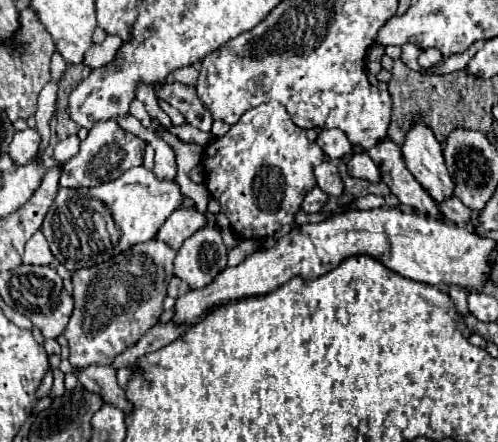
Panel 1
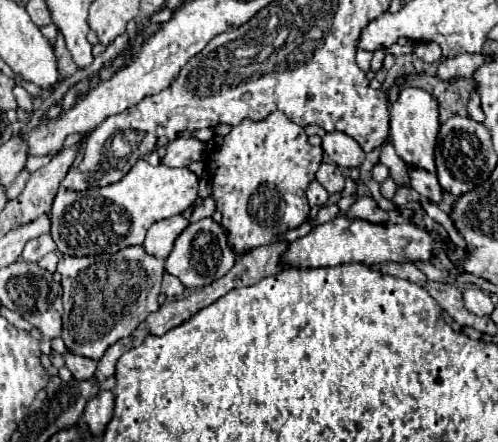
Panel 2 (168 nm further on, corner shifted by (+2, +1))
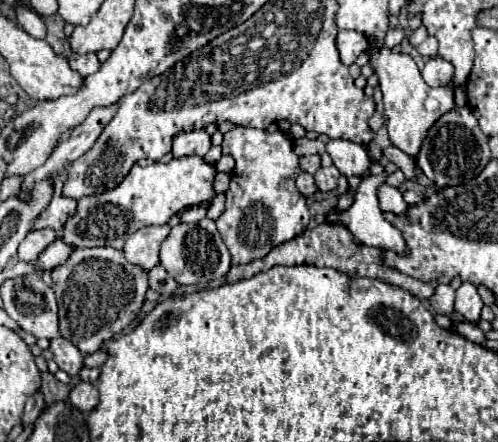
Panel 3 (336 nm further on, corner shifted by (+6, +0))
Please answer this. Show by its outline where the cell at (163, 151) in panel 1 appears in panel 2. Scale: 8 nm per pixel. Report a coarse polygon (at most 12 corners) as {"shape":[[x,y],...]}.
{"shape":[[192,135],[168,143],[162,163],[168,167],[188,167],[204,159],[204,141]]}

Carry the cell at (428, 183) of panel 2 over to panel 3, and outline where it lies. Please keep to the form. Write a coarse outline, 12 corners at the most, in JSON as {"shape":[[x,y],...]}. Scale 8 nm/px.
{"shape":[[384,150],[390,162],[404,172],[406,180],[416,180],[418,166],[414,158],[396,150]]}

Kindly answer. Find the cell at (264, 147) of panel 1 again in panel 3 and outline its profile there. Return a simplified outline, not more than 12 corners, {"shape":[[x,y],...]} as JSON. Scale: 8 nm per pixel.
{"shape":[[236,126],[216,226],[232,264],[302,234],[292,136]]}

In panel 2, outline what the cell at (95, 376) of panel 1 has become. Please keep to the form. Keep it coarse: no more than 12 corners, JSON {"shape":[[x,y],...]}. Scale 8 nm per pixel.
{"shape":[[64,353],[66,367],[74,379],[90,379],[96,361]]}

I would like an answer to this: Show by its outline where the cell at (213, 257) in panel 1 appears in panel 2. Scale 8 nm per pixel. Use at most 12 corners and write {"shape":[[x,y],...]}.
{"shape":[[214,219],[176,237],[166,271],[184,287],[210,285],[236,255]]}

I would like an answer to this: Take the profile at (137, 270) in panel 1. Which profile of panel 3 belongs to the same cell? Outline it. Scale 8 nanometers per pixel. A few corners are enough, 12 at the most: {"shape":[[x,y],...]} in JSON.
{"shape":[[116,248],[52,270],[60,336],[86,356],[138,316],[148,270]]}

